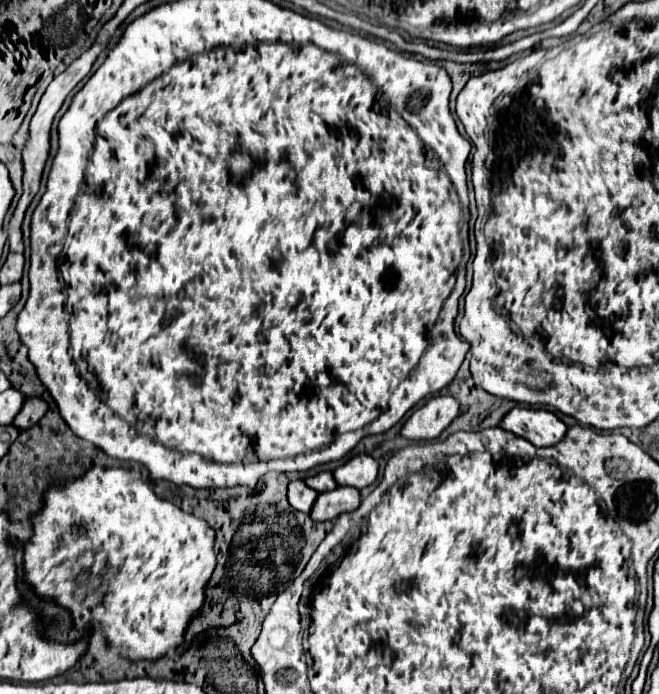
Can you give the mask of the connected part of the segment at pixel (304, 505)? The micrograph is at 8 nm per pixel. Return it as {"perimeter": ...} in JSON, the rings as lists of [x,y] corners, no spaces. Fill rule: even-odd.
{"perimeter":[[[294,480],[288,484],[288,502],[296,510],[308,514],[316,498],[318,498],[318,494],[312,488],[308,488],[302,480]]]}

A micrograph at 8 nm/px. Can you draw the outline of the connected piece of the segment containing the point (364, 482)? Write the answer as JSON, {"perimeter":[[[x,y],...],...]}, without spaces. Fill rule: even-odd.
{"perimeter":[[[358,454],[334,470],[334,478],[340,486],[352,486],[358,490],[370,486],[376,480],[376,476],[378,476],[378,462],[368,454]]]}

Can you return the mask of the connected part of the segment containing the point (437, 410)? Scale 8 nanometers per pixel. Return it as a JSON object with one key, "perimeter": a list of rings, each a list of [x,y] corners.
{"perimeter":[[[434,396],[422,408],[414,410],[412,416],[404,422],[400,434],[408,440],[436,440],[442,430],[458,416],[458,402],[452,396]]]}

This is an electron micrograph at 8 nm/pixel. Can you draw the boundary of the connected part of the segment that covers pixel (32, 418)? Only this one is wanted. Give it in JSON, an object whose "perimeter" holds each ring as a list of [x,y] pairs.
{"perimeter":[[[26,398],[22,410],[16,414],[12,424],[18,430],[28,430],[28,428],[32,428],[34,424],[40,422],[40,418],[46,414],[46,410],[48,410],[48,404],[44,400],[40,400],[40,398]]]}

